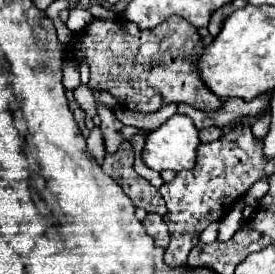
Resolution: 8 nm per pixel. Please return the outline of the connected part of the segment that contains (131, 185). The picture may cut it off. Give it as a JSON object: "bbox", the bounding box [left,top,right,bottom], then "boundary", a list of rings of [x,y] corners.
{"bbox":[102,141,166,217],"boundary":[[[122,141],[116,153],[106,155],[102,171],[106,171],[106,175],[110,175],[124,189],[136,207],[142,207],[148,213],[158,213],[162,217],[166,215],[166,205],[158,189],[134,171],[134,149],[130,141]]]}

